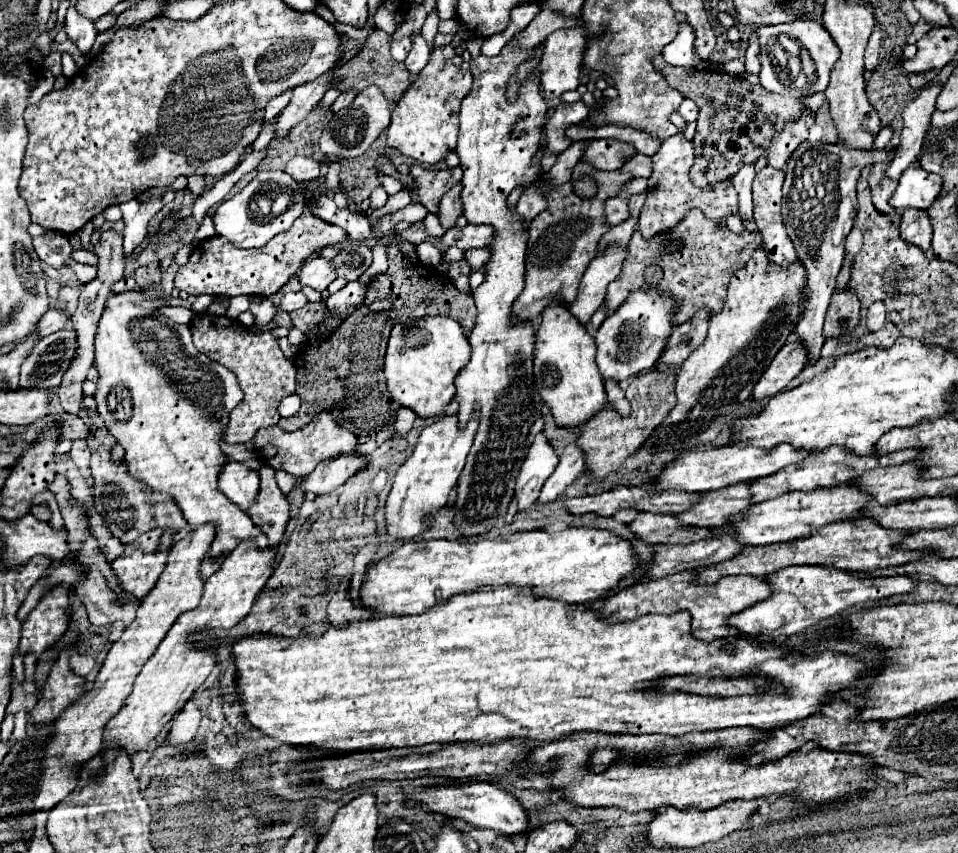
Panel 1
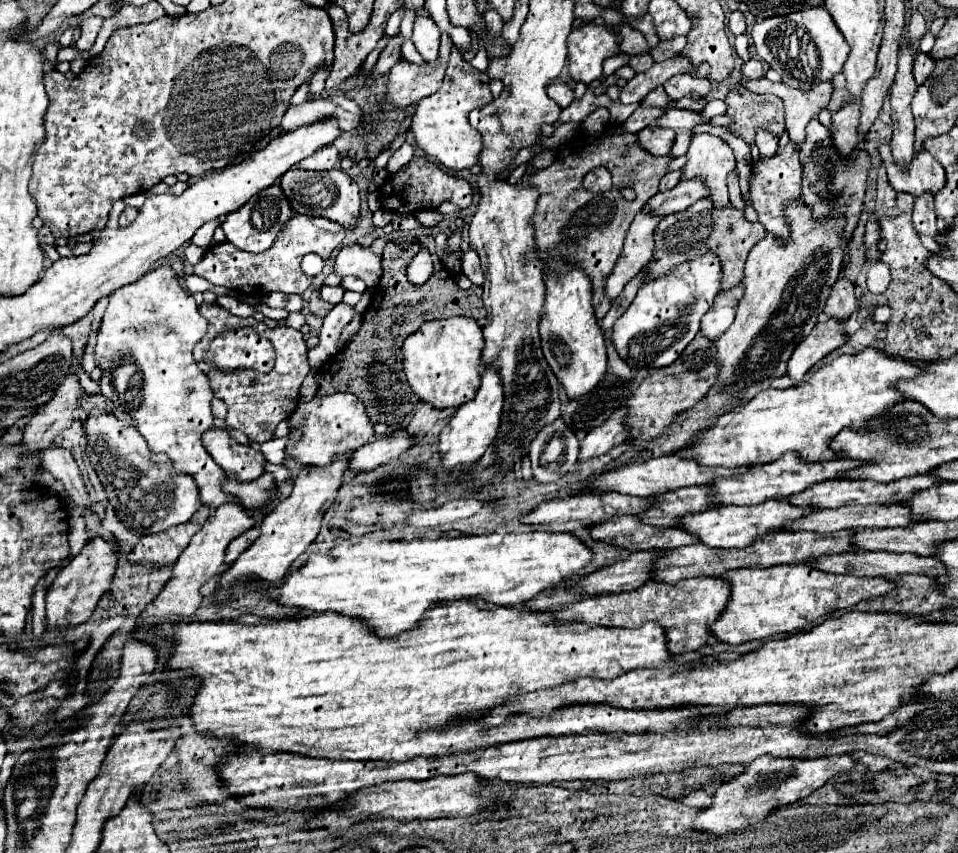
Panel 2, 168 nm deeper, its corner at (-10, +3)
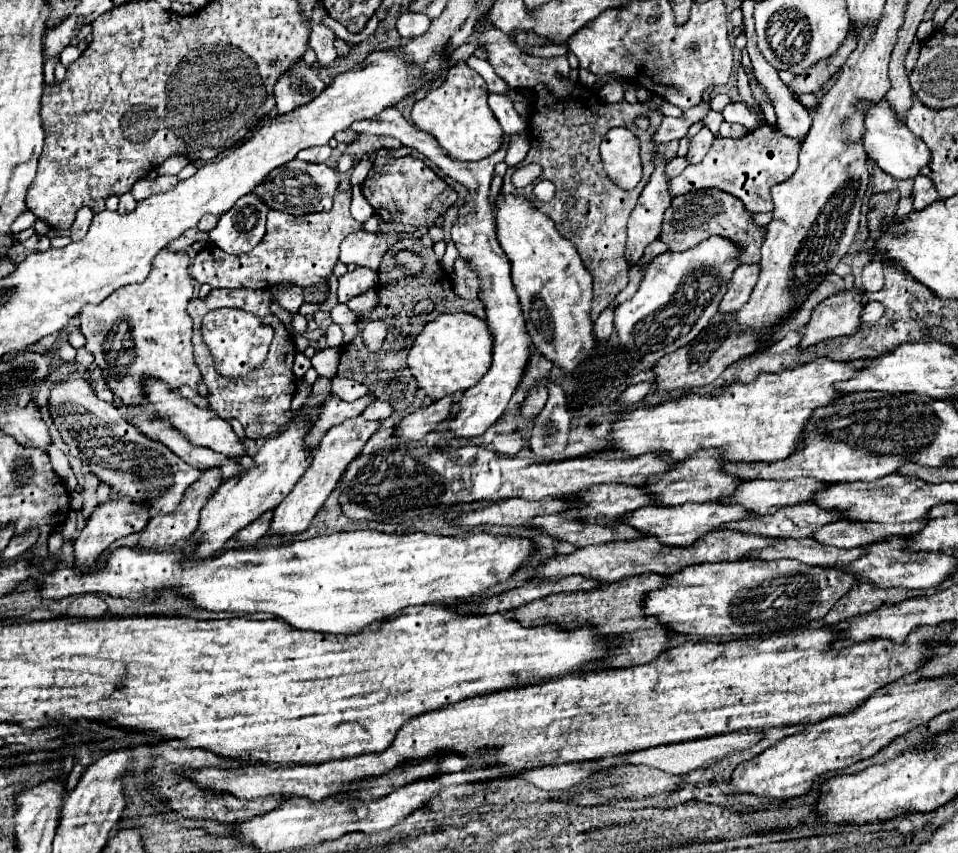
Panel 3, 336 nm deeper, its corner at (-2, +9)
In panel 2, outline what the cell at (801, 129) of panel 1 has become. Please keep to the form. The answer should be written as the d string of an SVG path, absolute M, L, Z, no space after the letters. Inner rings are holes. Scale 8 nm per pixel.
M766 77L754 79L754 81L740 81L746 85L750 91L768 91L778 95L784 101L784 111L786 111L786 131L790 133L790 141L802 143L806 137L806 125L812 117L818 115L822 107L828 105L830 95L832 95L832 81L828 83L818 83L808 91L788 87L784 83L772 83Z

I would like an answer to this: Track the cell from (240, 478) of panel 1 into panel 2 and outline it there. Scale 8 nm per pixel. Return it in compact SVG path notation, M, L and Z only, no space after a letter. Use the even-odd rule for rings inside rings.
M212 427L202 435L202 443L212 459L224 469L234 471L238 479L258 479L264 473L264 455L248 445L240 445L228 429Z

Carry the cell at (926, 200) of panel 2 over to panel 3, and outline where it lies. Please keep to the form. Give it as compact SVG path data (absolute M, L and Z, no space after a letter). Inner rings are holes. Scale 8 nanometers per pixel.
M918 175L914 179L914 189L912 189L912 197L914 197L914 209L922 211L928 205L932 205L934 201L938 201L938 191L934 189L934 185L930 185L930 179L924 175Z

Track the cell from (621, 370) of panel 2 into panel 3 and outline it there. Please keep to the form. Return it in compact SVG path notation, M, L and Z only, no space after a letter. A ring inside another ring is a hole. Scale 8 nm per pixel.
M608 305L600 317L594 321L594 335L598 341L608 341L612 331L614 331L614 325L612 325L612 317L614 317L614 307Z

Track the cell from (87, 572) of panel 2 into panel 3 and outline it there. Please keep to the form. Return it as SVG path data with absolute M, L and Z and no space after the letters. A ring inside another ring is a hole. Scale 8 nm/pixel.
M116 493L110 495L102 505L98 505L94 509L94 513L90 515L86 527L80 531L78 539L74 541L76 567L92 569L104 549L108 549L114 541L118 541L118 539L122 539L122 537L126 537L130 533L140 533L146 527L148 519L150 519L150 513L148 513L148 509L144 505L132 503L130 497L118 497Z

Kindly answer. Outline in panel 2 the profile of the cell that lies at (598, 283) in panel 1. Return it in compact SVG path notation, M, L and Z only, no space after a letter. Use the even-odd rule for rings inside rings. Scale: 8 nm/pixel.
M642 207L632 225L630 231L626 235L624 241L624 249L622 255L610 275L610 279L606 281L606 295L608 297L618 297L624 289L624 285L636 277L642 267L652 259L654 253L654 231L658 227L658 223L662 221L662 215L652 215L648 207Z

